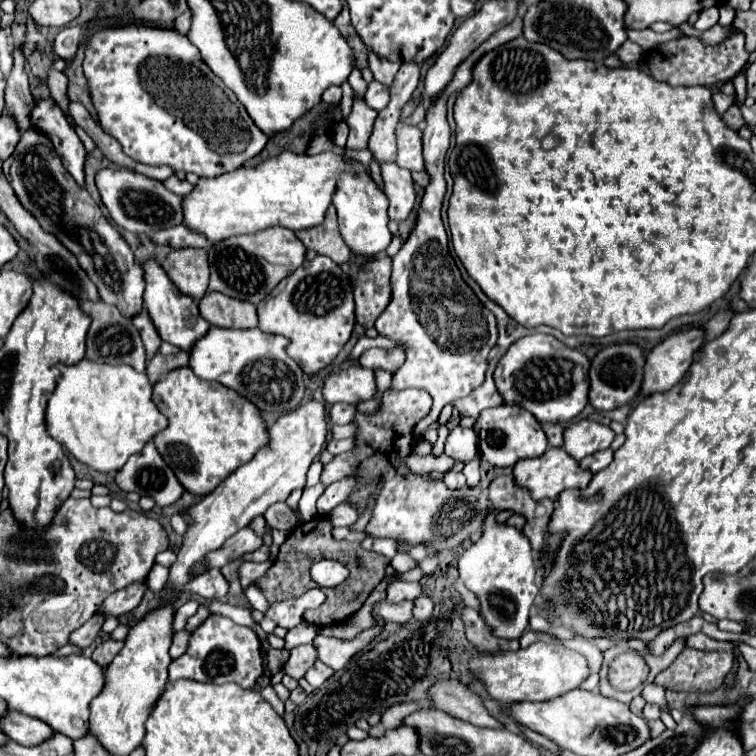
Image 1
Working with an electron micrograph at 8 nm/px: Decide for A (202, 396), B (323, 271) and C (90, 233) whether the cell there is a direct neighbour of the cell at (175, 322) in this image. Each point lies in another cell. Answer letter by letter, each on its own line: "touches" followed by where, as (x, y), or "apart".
A: apart
B: apart
C: touches (144, 285)

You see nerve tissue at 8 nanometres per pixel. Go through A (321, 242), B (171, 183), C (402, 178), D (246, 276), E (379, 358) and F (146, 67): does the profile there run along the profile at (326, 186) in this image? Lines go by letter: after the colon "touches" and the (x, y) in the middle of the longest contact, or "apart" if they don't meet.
A: touches (318, 224)
B: touches (190, 191)
C: apart
D: touches (255, 232)
E: apart
F: touches (223, 173)

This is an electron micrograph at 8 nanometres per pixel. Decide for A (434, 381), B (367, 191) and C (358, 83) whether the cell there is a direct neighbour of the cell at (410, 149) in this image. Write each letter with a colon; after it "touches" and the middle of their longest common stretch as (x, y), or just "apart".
A: touches (422, 147)
B: apart
C: apart

